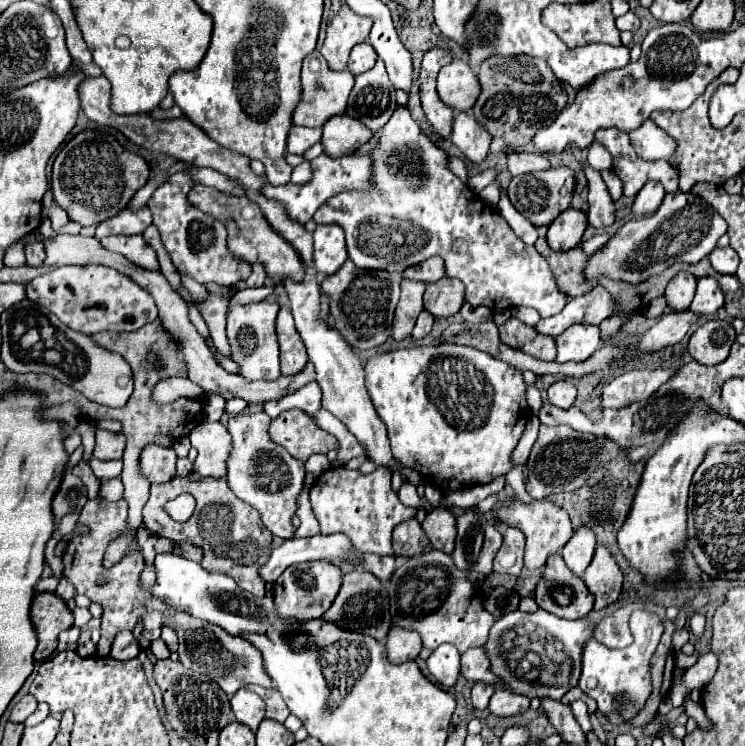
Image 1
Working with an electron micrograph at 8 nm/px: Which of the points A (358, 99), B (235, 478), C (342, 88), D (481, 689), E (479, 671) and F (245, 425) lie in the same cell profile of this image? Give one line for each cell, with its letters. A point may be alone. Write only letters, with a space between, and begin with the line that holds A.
A
B F
C
D
E

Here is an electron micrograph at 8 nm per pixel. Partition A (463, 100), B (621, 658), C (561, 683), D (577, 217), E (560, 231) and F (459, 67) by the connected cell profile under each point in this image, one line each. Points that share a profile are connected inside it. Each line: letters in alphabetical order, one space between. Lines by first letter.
A F
B
C
D E

